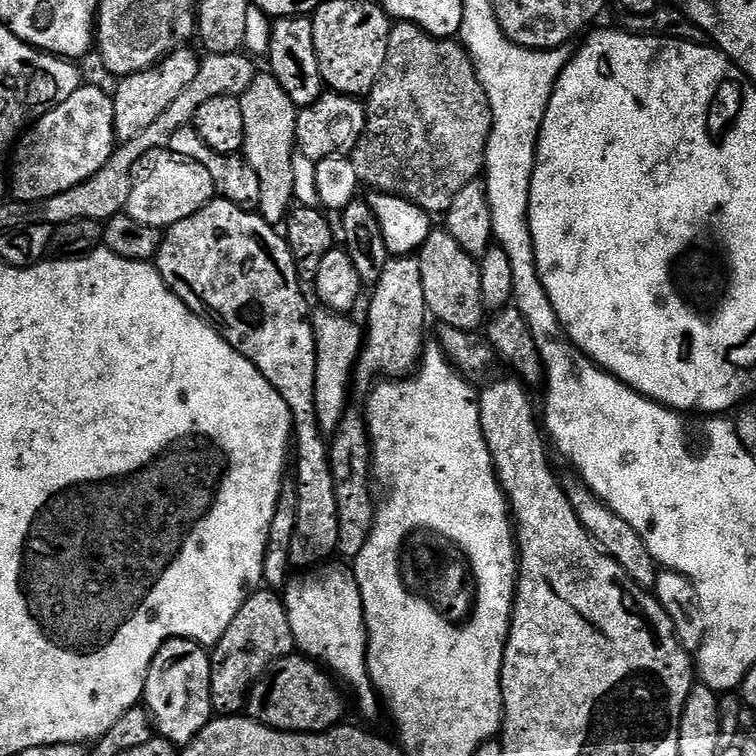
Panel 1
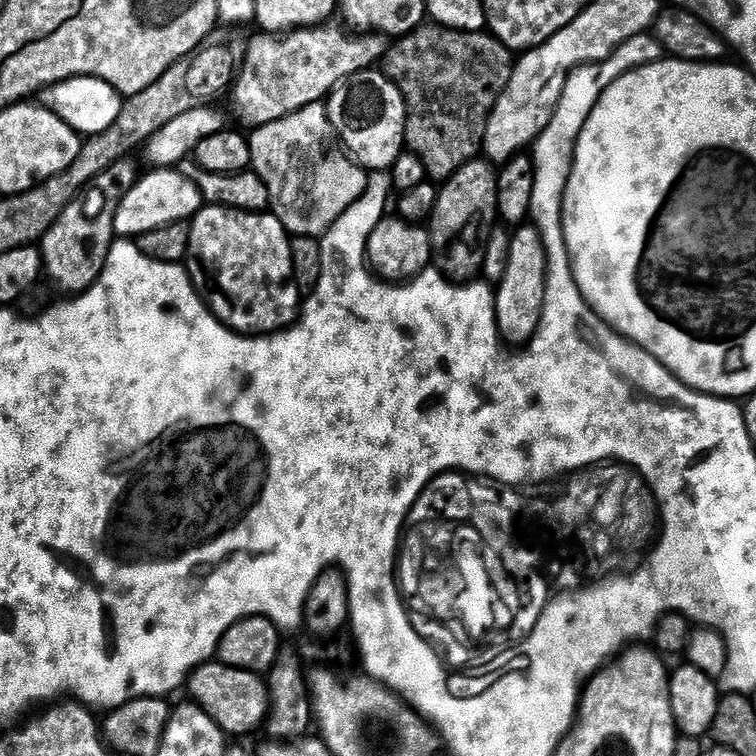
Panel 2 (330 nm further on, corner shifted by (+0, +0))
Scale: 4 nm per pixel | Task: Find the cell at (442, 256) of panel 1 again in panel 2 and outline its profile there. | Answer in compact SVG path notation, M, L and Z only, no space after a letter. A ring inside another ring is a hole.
M477 158L463 164L453 176L439 185L436 205L427 221L432 240L432 264L453 282L468 282L481 275L488 235L498 220L496 211L497 169L487 159Z

